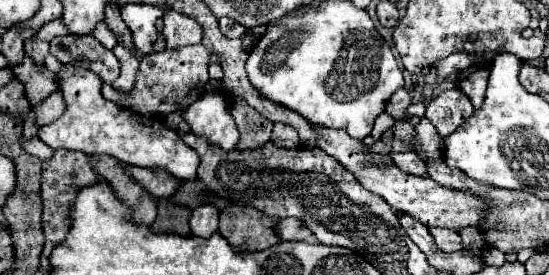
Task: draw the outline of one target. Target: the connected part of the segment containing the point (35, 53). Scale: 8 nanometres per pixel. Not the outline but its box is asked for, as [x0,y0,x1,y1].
[24,39,50,65]

